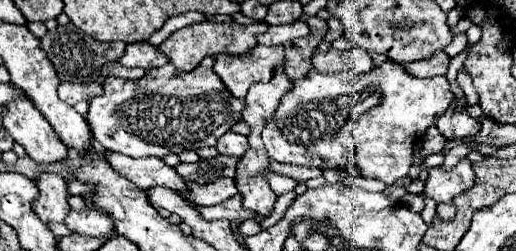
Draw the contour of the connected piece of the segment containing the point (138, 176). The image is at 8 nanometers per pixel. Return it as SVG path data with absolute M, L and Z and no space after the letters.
M108 152L108 164L134 182L140 190L150 190L152 186L164 186L174 192L188 192L186 182L176 174L174 168L166 166L160 158L130 158L124 154Z

